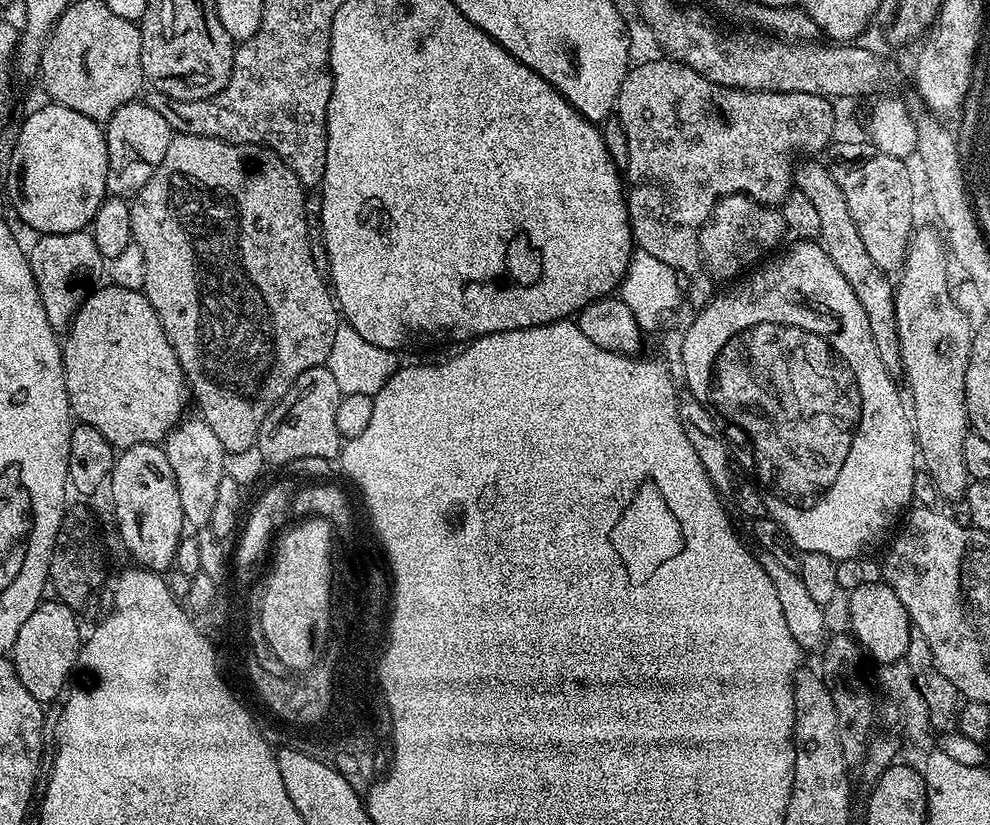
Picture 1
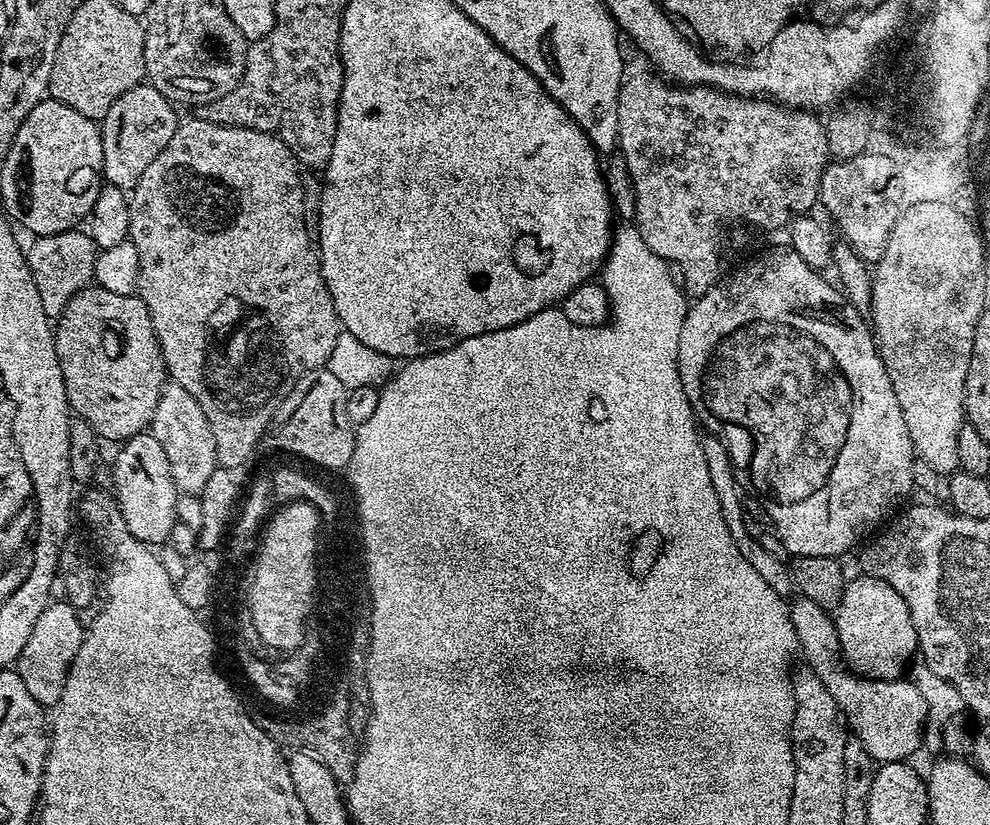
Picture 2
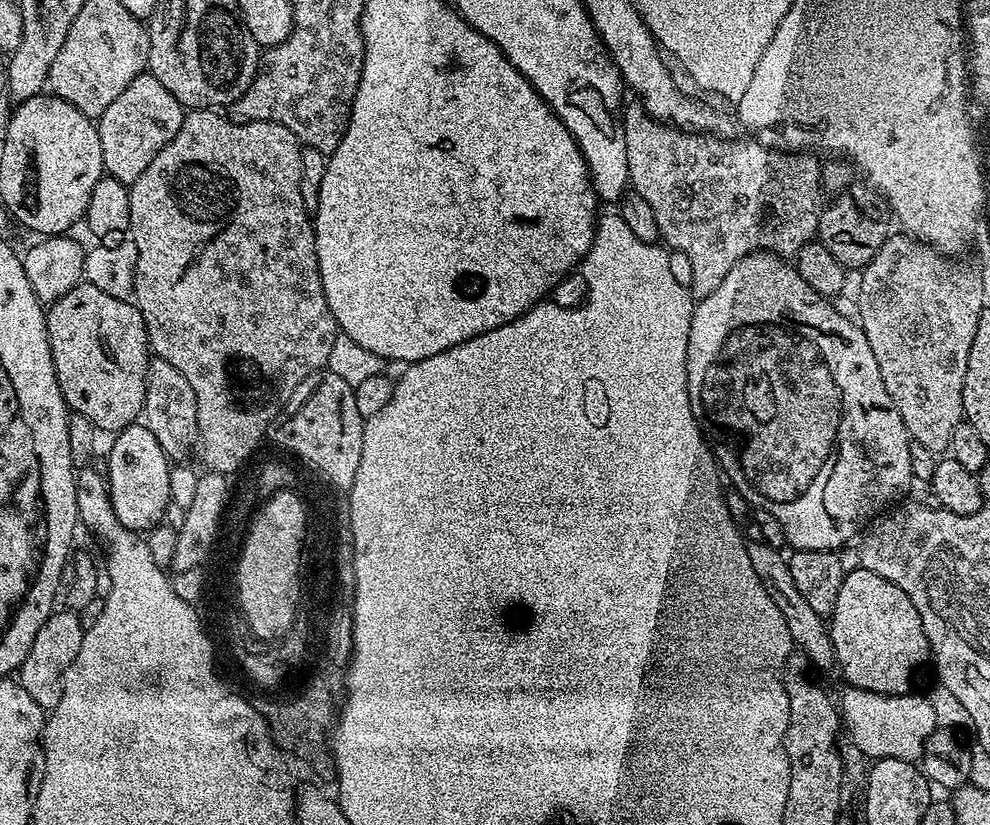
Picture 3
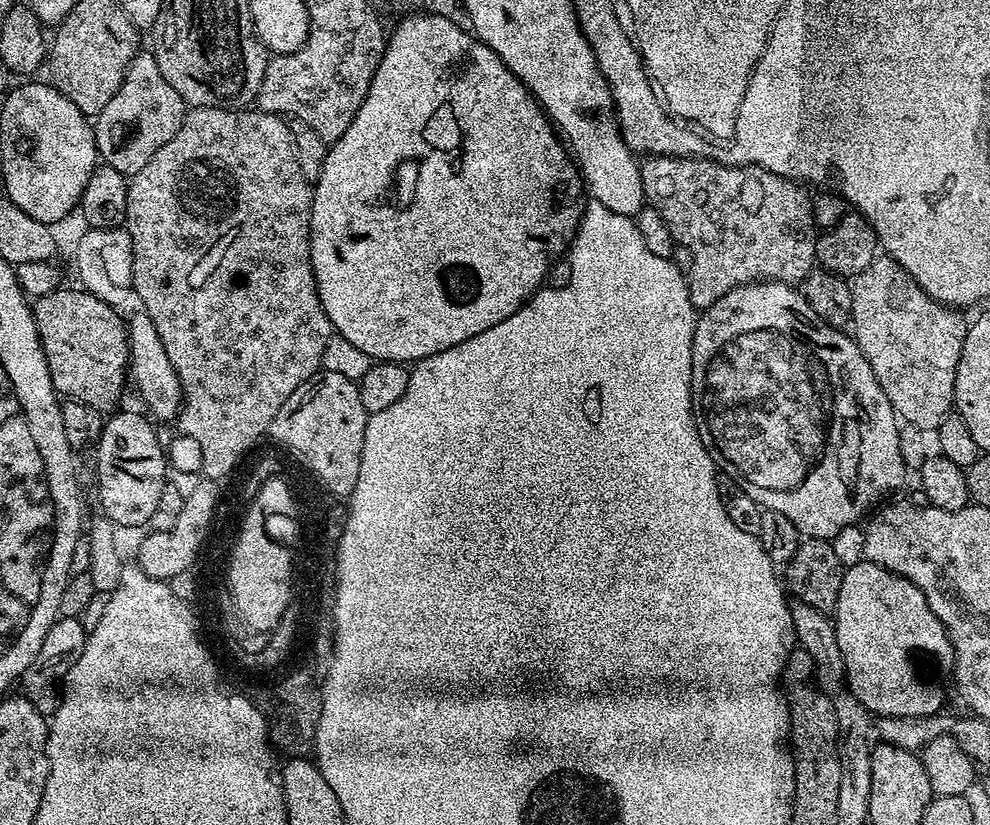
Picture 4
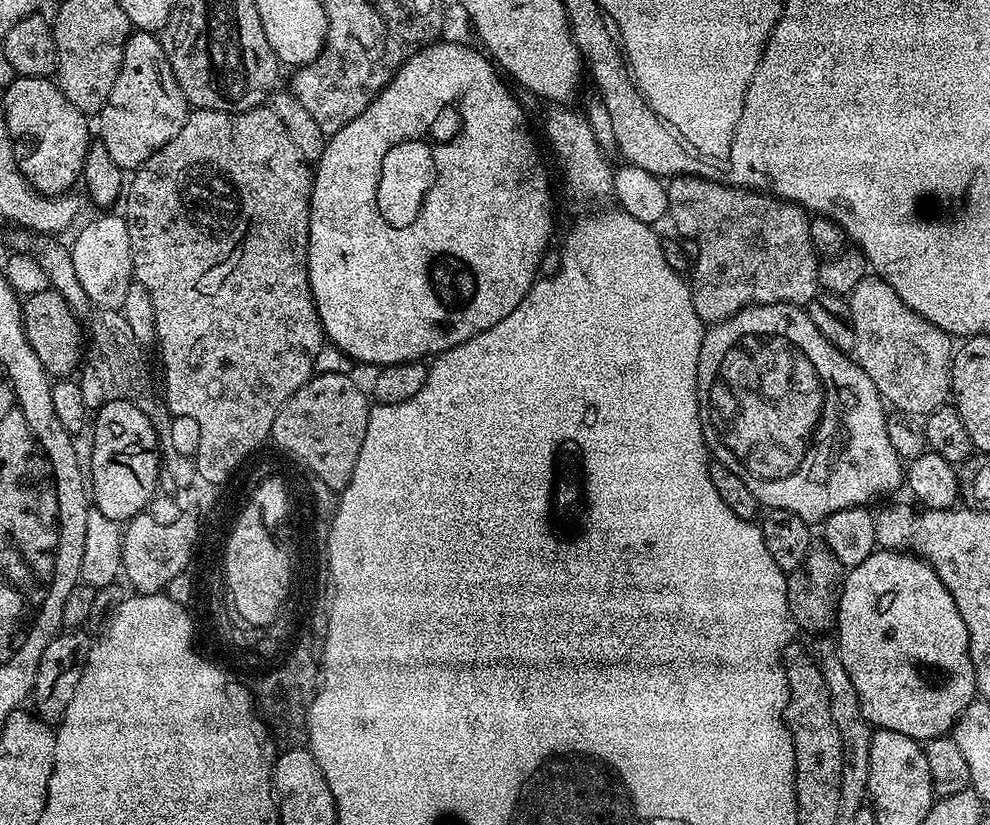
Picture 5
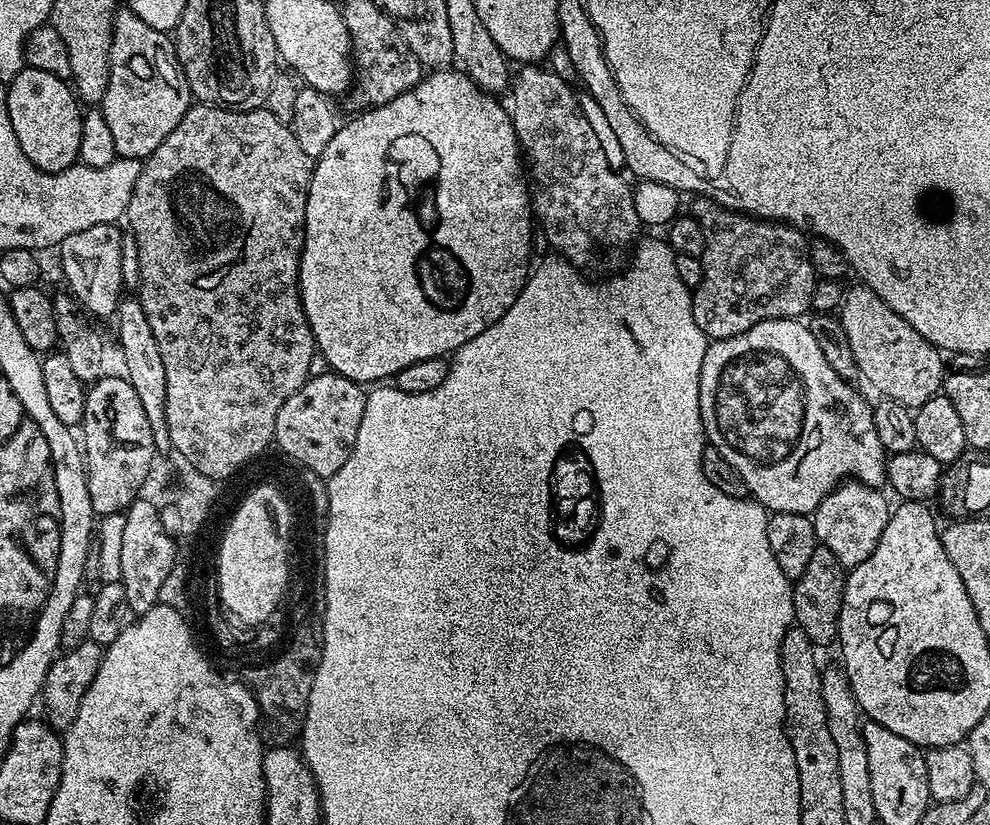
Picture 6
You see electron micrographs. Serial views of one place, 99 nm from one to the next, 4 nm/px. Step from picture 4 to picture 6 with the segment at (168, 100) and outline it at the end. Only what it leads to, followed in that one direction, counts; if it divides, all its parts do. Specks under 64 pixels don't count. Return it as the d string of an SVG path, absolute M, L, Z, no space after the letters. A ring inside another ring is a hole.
M121 7L116 13L112 27L110 78L102 101L104 117L114 134L114 148L117 157L128 157L131 160L147 159L147 156L162 144L166 135L178 126L193 103L194 97L186 82L186 74L176 57L173 37L169 33L154 30L154 26L146 26L146 22L138 18L138 14Z

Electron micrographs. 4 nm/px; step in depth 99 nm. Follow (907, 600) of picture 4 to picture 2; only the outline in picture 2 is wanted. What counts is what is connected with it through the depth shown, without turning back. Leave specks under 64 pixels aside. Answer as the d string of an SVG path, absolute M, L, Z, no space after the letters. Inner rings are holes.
M862 574L847 581L842 602L834 610L834 619L844 662L858 676L899 680L917 655L914 622L902 594L878 578Z

